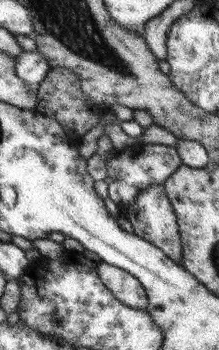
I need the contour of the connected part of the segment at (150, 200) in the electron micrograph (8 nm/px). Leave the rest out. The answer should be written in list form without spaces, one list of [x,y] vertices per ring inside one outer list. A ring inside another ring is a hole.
[[[162,185],[143,190],[129,203],[129,210],[137,214],[135,218],[147,226],[141,230],[141,238],[153,243],[174,261],[181,258],[183,245],[177,216]]]

